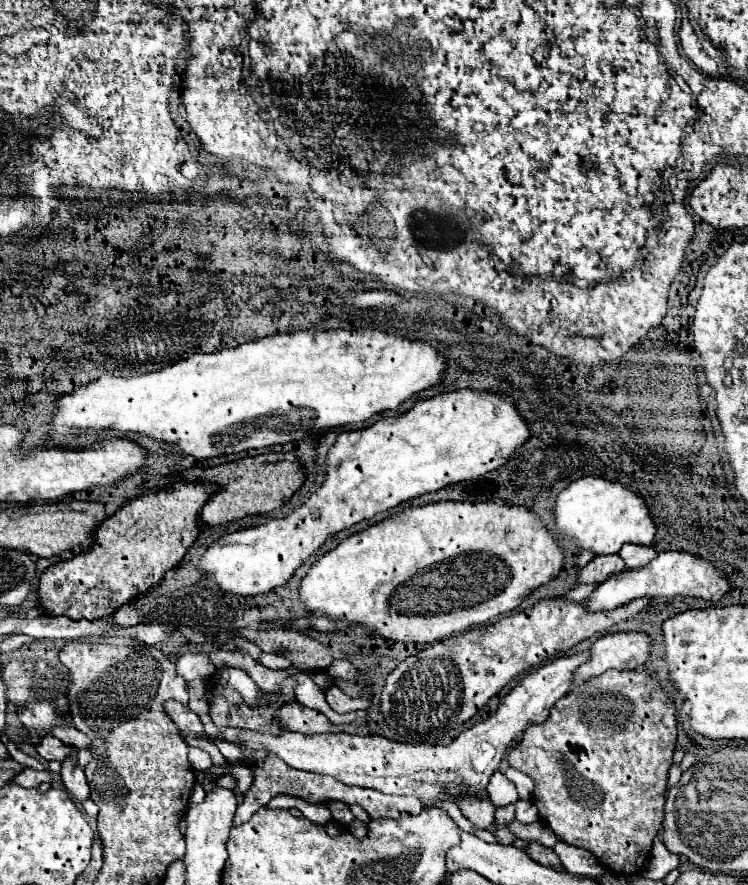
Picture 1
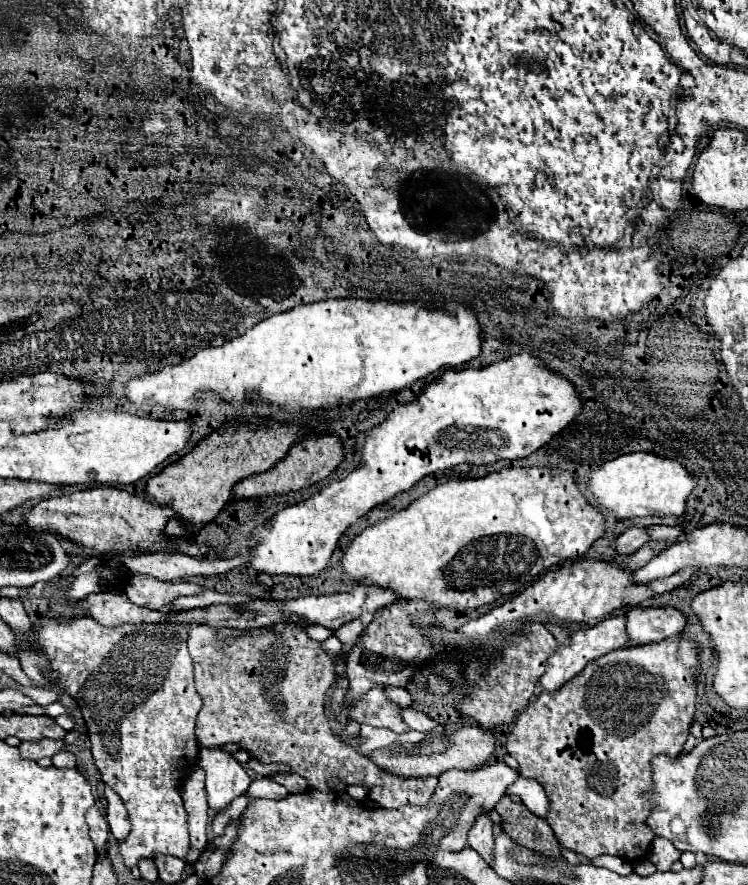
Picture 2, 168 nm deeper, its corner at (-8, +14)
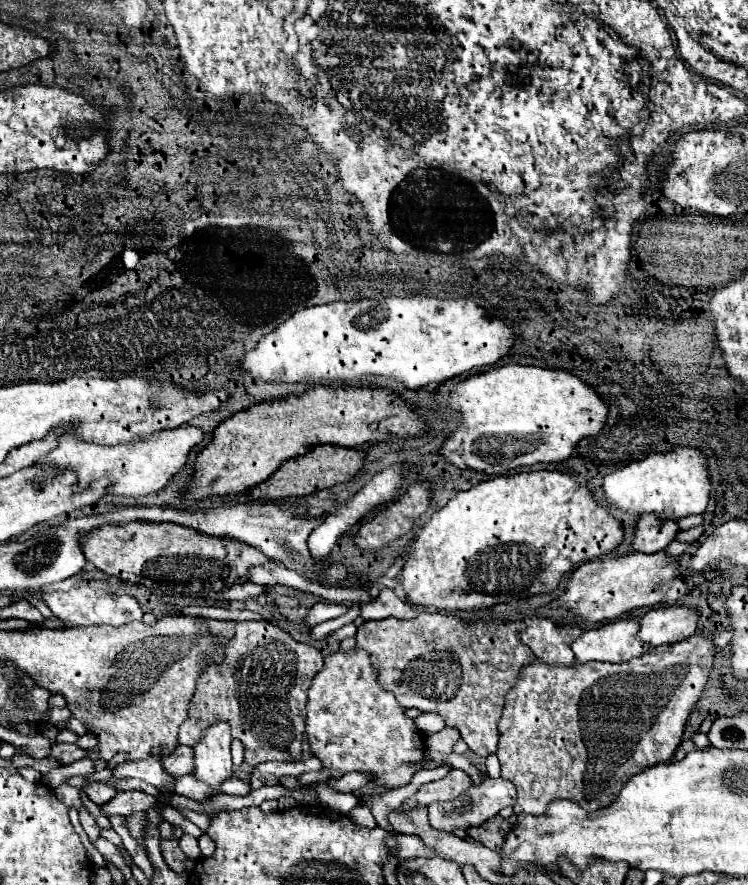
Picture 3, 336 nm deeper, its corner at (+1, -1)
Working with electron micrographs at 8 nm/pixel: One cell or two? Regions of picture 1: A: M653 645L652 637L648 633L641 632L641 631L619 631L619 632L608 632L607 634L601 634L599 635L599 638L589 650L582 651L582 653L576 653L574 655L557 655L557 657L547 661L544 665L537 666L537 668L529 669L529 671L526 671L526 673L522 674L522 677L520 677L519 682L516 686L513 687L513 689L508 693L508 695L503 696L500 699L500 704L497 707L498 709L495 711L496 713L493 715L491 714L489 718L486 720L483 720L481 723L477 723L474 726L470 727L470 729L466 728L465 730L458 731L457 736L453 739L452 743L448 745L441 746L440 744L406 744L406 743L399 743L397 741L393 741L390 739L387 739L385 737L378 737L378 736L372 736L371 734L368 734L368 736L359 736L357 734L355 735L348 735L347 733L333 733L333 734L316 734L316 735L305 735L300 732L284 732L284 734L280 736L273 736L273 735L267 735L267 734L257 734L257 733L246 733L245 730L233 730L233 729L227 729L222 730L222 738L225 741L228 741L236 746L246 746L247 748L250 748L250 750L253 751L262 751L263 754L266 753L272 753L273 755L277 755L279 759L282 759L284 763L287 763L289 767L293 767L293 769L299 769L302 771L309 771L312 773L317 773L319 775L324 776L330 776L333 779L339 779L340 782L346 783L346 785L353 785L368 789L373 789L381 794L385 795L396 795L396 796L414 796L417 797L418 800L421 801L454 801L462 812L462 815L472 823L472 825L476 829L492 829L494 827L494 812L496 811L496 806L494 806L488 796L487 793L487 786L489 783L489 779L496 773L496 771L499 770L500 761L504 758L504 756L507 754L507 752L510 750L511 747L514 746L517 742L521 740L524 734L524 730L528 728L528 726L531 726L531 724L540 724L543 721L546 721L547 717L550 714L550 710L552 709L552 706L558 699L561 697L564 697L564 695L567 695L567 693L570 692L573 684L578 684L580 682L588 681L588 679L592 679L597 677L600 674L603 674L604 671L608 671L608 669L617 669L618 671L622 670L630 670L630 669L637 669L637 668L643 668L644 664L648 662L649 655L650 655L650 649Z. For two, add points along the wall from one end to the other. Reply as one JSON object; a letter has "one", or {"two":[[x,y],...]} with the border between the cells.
{"A":{"two":[[589,650],[590,657],[573,673],[575,683]]}}

